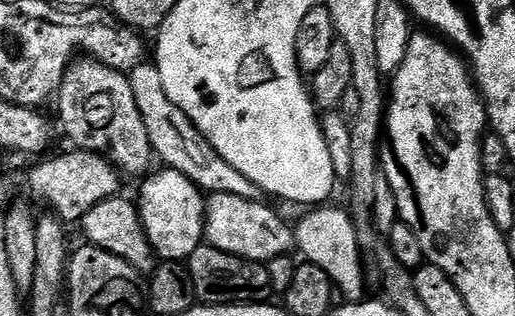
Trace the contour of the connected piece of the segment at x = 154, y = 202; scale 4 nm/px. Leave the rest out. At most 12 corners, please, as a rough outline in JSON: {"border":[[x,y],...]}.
{"border":[[184,173],[142,180],[137,206],[163,261],[204,246],[207,199]]}

